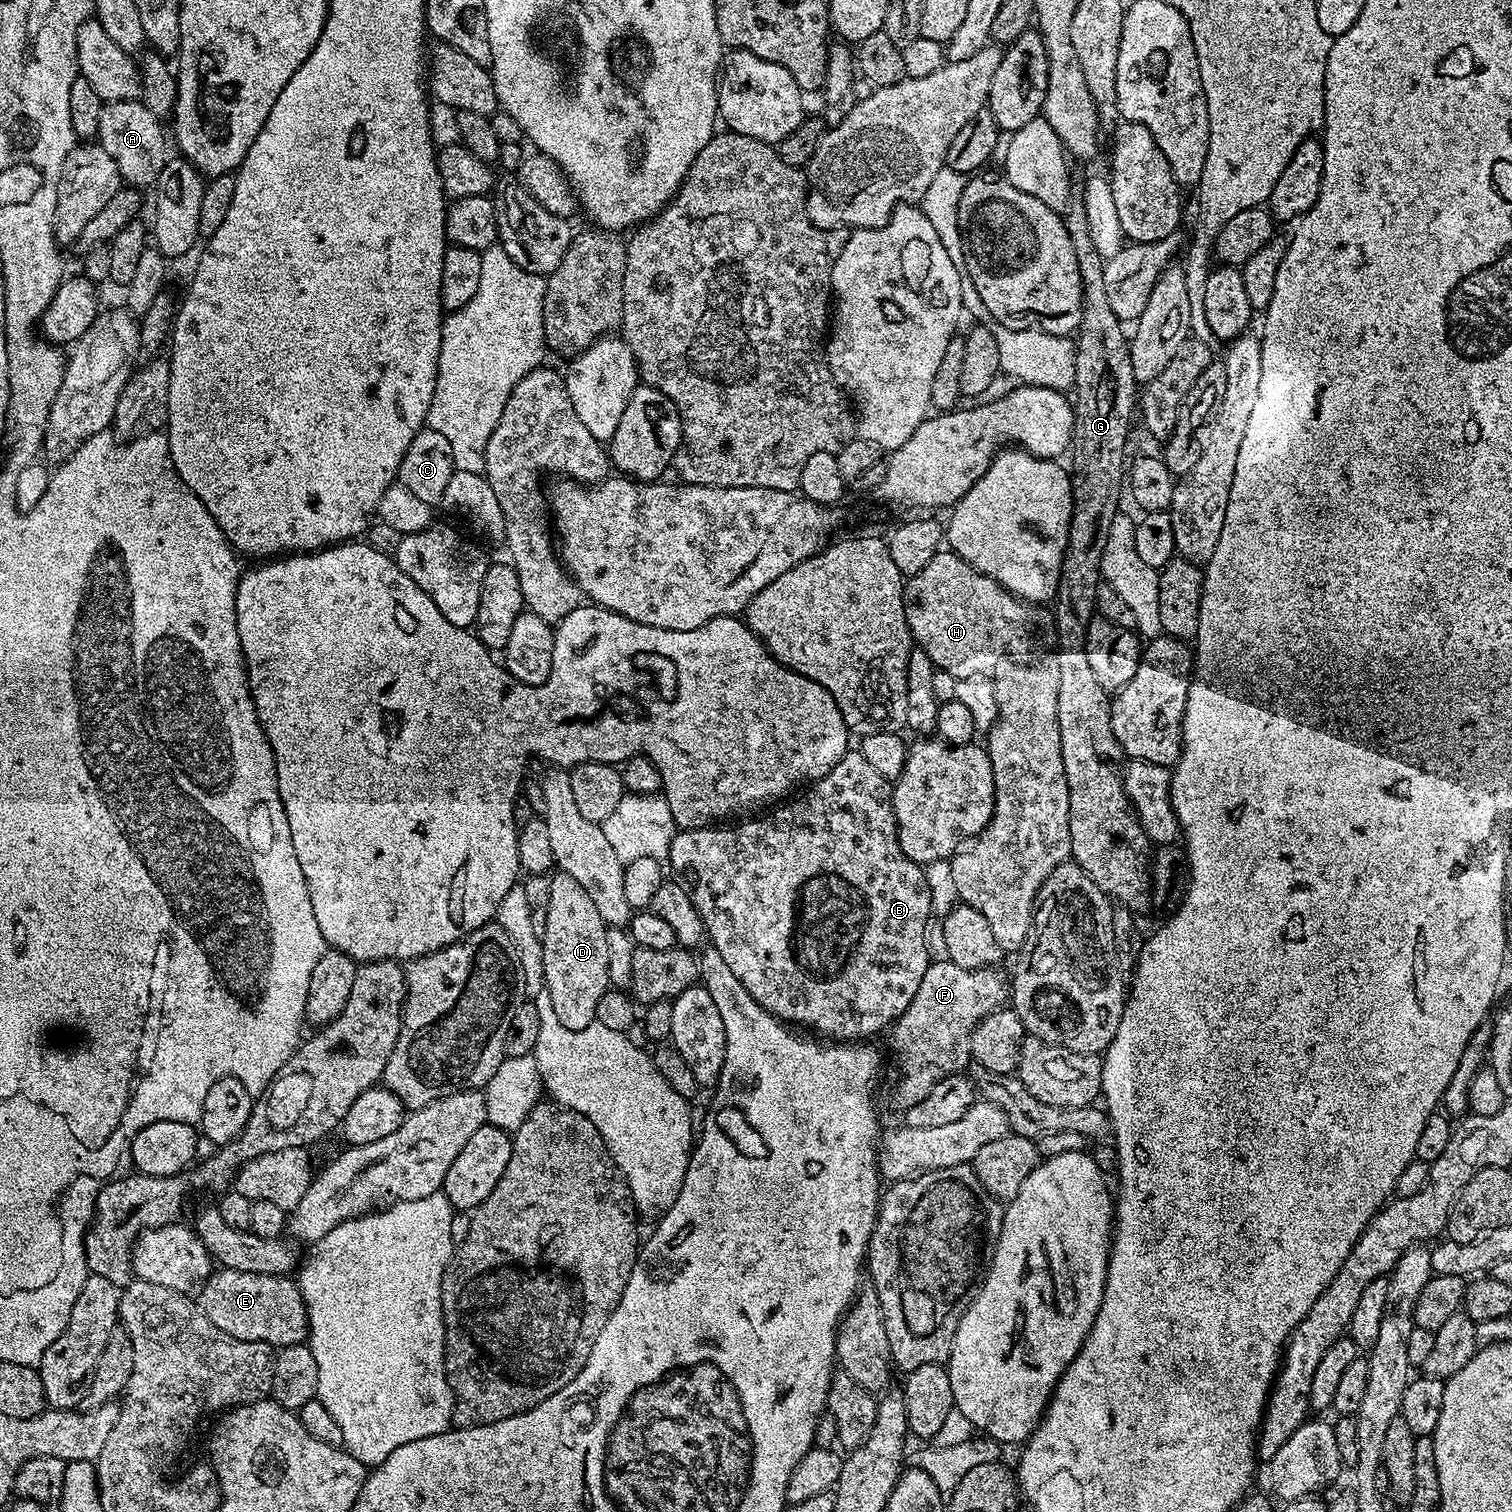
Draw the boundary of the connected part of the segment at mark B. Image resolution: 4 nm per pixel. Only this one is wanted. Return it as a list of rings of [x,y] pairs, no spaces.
[[[849,750],[838,762],[838,766],[830,770],[830,774],[815,781],[808,790],[808,796],[801,800],[789,799],[764,814],[769,816],[745,819],[737,823],[740,824],[737,828],[709,826],[677,831],[672,837],[667,863],[673,864],[680,872],[693,872],[696,875],[696,885],[691,885],[690,891],[692,899],[696,901],[696,909],[704,919],[707,939],[711,947],[722,954],[722,959],[726,961],[726,966],[730,966],[734,978],[738,978],[738,982],[742,982],[742,986],[750,990],[750,996],[760,1006],[789,1026],[813,1028],[817,1037],[827,1038],[832,1042],[858,1042],[863,1038],[872,1038],[868,1036],[882,1031],[884,1027],[885,1031],[895,1024],[896,1019],[910,1006],[910,1002],[914,1002],[918,986],[922,986],[922,977],[926,975],[930,963],[928,919],[933,919],[934,916],[931,891],[928,889],[925,869],[912,861],[900,845],[889,781],[884,780],[878,770],[872,769],[870,762],[862,758],[859,750]]]

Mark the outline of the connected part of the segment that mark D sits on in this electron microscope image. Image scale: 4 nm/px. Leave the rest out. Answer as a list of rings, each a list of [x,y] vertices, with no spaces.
[[[563,874],[551,877],[550,904],[547,911],[544,986],[546,1000],[554,1006],[558,1022],[567,1028],[588,1028],[597,1023],[595,1011],[598,1000],[610,989],[608,982],[607,932],[602,914],[598,914],[590,894]]]

